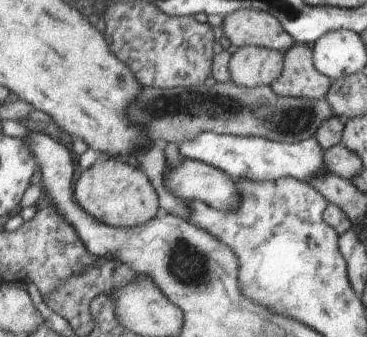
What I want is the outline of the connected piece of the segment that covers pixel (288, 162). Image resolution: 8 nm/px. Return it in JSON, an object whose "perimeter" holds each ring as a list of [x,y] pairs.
{"perimeter":[[[206,132],[202,133],[196,140],[188,140],[182,143],[179,152],[184,159],[198,160],[224,170],[234,180],[264,182],[264,180],[293,177],[295,180],[306,181],[306,184],[310,185],[312,180],[318,180],[320,176],[329,173],[326,166],[324,166],[324,151],[314,136],[301,142],[284,143],[258,136],[220,135],[219,133]]]}

